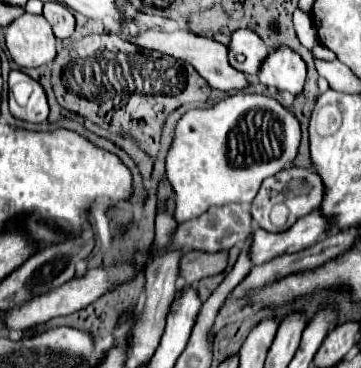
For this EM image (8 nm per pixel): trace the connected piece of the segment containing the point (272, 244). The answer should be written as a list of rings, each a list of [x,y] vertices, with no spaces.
[[[316,210],[296,220],[286,232],[264,232],[264,228],[256,228],[250,254],[252,264],[264,264],[278,256],[294,254],[316,244],[320,238],[328,236],[330,222],[332,218]]]

